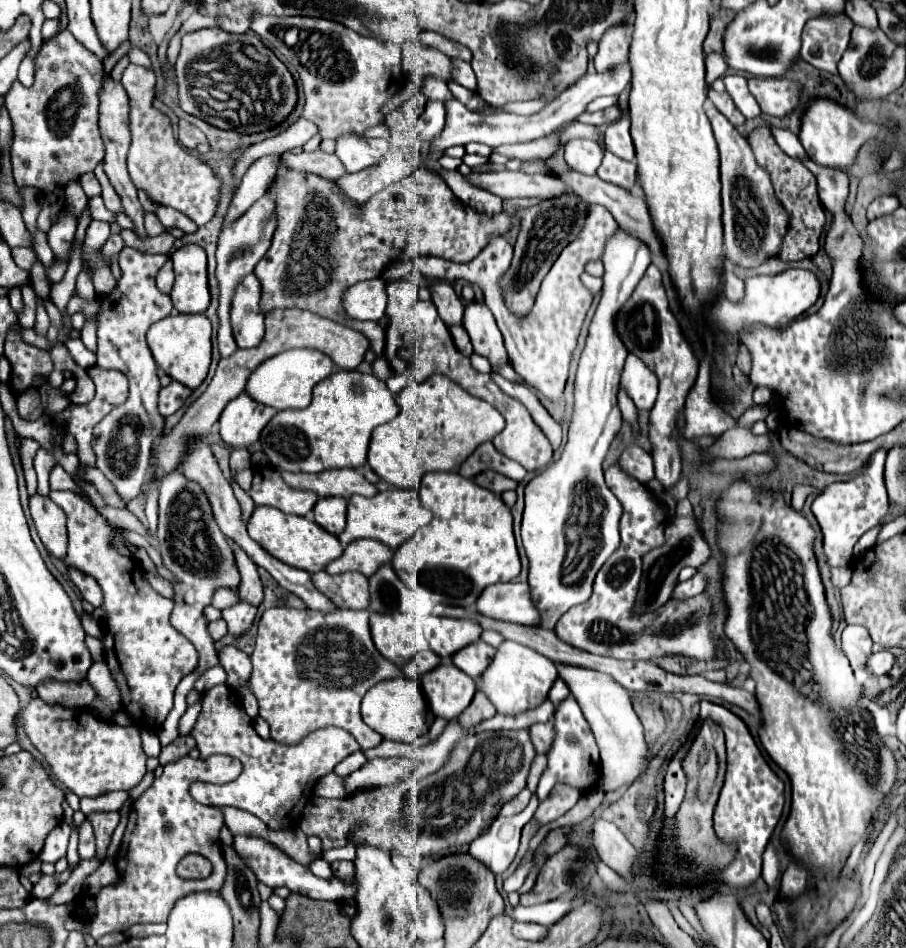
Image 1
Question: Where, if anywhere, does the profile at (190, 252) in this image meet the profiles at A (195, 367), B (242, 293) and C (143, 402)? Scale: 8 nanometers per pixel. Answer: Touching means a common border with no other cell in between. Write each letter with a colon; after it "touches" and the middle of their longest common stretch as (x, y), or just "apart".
A: touches (188, 313)
B: apart
C: touches (171, 302)

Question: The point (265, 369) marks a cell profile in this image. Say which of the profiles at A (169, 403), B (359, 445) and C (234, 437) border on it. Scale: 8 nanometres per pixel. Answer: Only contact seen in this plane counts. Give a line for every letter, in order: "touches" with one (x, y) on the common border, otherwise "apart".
A: apart
B: touches (312, 395)
C: touches (259, 401)

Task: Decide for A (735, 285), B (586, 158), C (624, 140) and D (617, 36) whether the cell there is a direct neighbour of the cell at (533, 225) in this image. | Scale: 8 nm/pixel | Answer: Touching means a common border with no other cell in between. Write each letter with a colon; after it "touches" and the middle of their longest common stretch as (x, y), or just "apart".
A: apart
B: apart
C: apart
D: apart

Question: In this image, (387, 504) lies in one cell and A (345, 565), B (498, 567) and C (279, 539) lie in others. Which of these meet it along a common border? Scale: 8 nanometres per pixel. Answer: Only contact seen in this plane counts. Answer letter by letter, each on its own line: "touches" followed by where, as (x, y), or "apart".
A: touches (371, 539)
B: touches (420, 527)
C: touches (340, 541)

